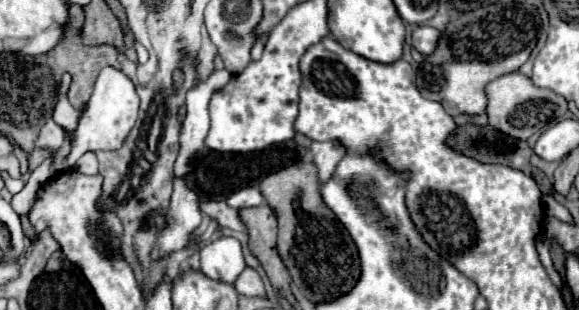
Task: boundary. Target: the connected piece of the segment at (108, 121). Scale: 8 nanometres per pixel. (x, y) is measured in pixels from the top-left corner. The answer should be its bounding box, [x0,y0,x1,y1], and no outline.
[72,66,140,156]

